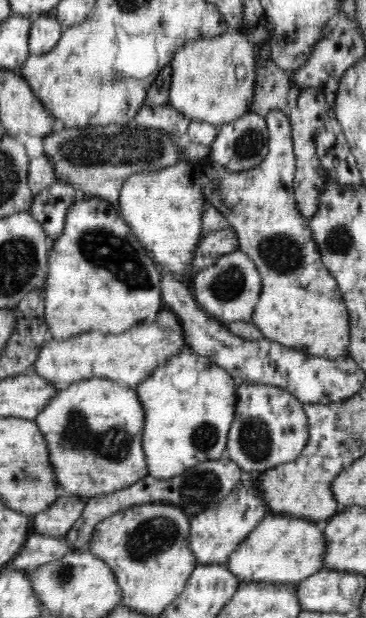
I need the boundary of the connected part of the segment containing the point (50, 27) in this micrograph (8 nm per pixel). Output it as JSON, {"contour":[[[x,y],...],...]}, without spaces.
{"contour":[[[31,17],[28,50],[33,55],[49,53],[59,41],[63,31],[57,18]]]}

